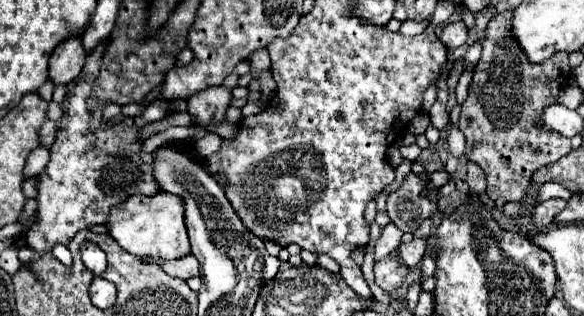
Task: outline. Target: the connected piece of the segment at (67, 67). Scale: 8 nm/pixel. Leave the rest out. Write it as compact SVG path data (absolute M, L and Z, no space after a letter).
M81 35L65 39L55 47L49 59L49 77L53 79L55 85L59 83L67 85L71 79L75 79L81 73L85 59L87 59L87 51L81 45Z

